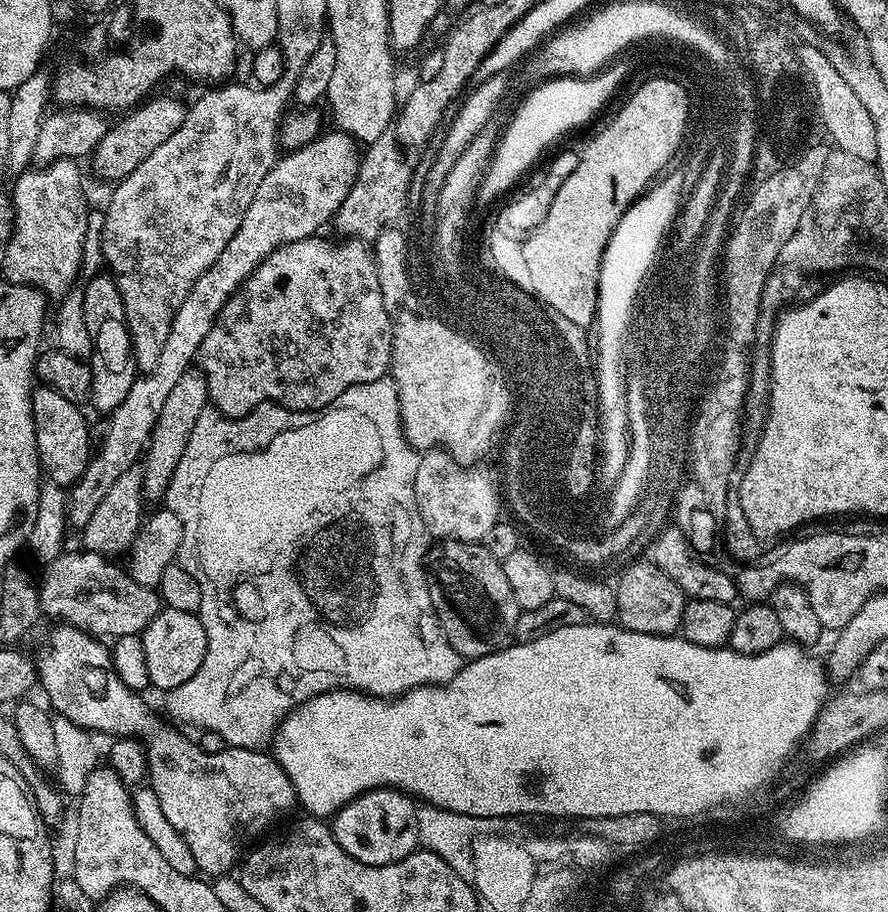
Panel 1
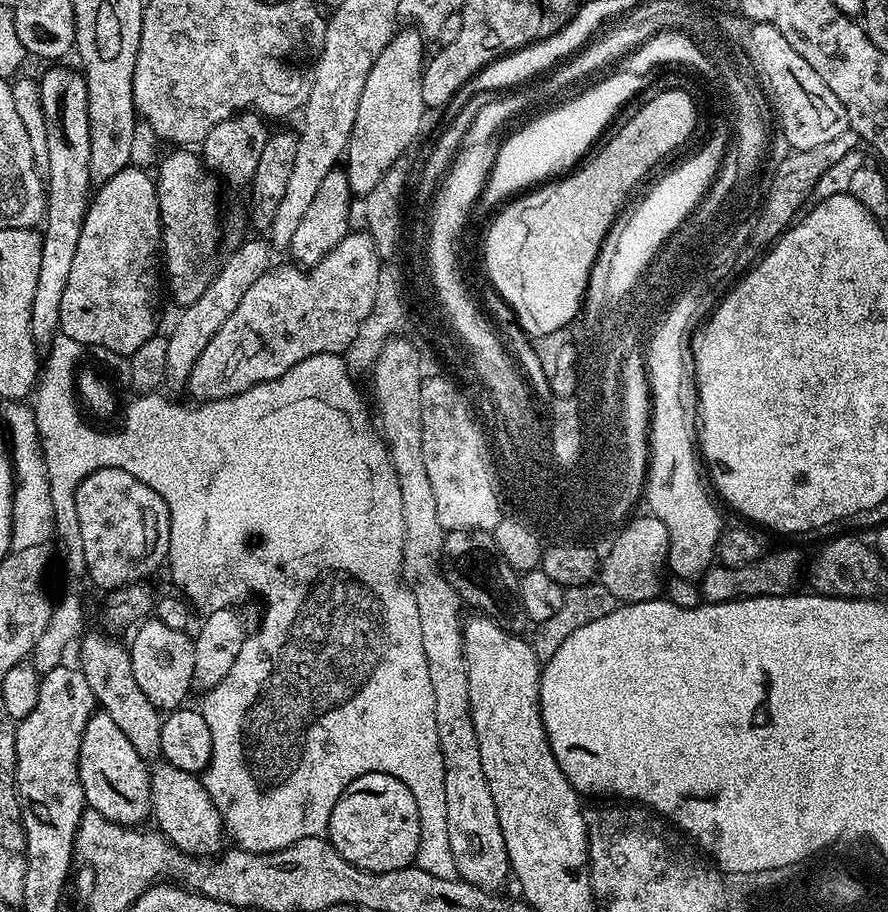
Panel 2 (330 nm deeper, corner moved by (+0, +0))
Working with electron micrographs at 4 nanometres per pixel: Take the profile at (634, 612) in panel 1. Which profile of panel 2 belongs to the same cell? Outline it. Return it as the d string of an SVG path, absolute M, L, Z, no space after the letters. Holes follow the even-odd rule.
M633 515L615 533L617 536L613 538L612 545L610 545L611 540L607 545L608 552L606 548L606 555L598 571L599 583L604 584L606 590L610 590L610 594L616 596L617 601L629 604L657 599L666 584L666 565L668 563L666 526L662 526L657 516L643 515Z

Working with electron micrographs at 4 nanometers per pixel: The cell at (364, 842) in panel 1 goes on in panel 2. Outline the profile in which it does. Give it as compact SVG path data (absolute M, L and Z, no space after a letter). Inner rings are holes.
M381 772L362 774L354 782L350 782L350 786L346 786L338 802L334 802L326 839L332 843L334 850L338 850L338 854L342 854L342 858L346 858L346 862L367 872L389 872L409 867L418 854L420 841L420 819L414 794L405 784L398 782L398 778L390 774Z

